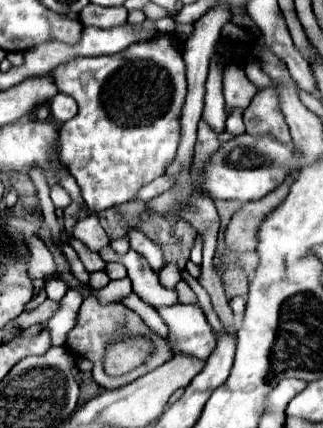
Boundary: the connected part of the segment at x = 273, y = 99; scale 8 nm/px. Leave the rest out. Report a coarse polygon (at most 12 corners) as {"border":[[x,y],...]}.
{"border":[[259,90],[243,112],[247,134],[291,144],[279,92]]}

